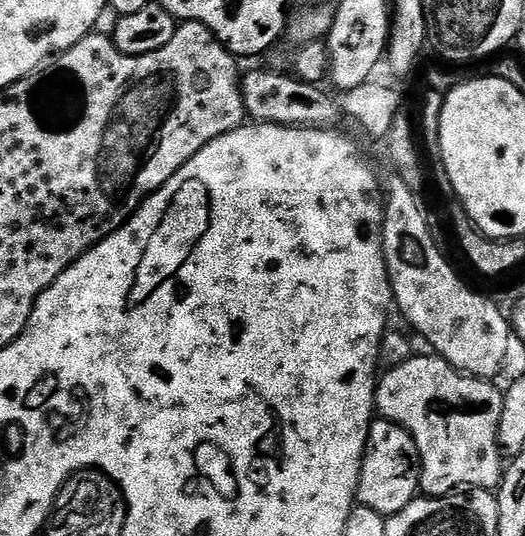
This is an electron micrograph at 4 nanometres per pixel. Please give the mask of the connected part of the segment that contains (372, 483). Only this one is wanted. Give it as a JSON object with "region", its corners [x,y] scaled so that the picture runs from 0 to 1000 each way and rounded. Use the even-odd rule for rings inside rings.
{"region":[[[730,778],[707,787],[686,873],[680,942],[709,948],[709,955],[724,955],[733,968],[745,966],[777,948],[777,940],[798,927],[796,897],[802,886],[804,860],[796,849],[792,821],[785,821],[781,808]]]}

